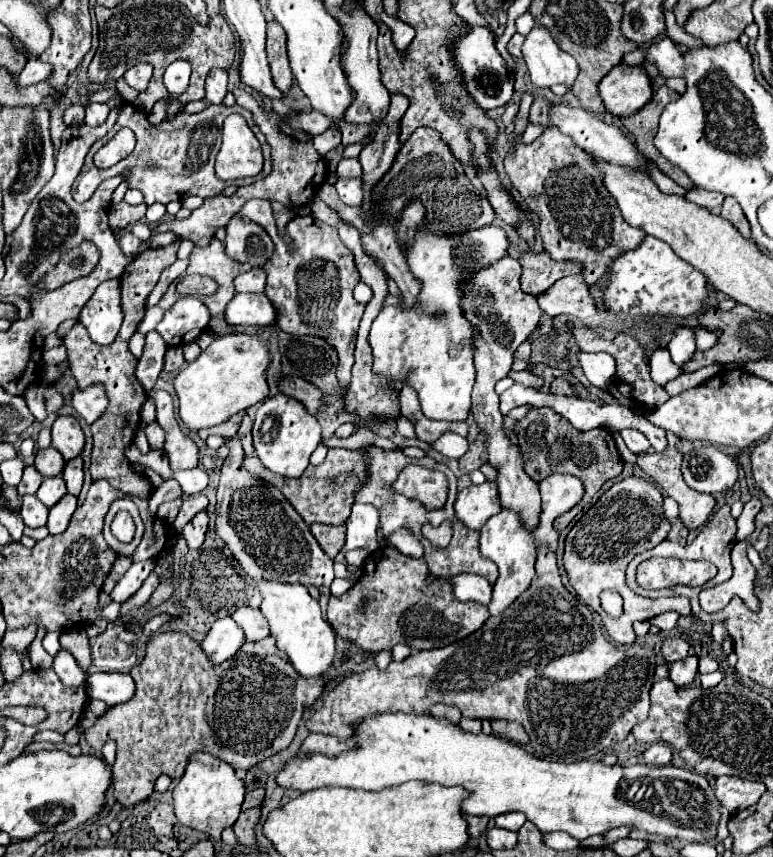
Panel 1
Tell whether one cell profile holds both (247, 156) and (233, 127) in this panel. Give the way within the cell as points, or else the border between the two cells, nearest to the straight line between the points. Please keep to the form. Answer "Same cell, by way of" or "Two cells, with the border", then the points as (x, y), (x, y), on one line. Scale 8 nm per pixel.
Same cell, by way of (242, 142)

